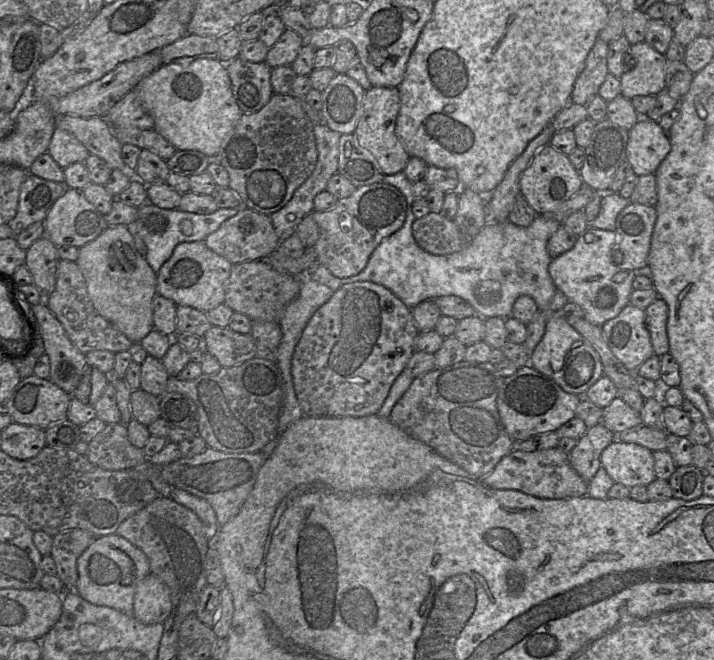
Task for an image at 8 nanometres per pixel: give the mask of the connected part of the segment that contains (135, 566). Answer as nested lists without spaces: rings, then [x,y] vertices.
[[[115,534],[96,537],[77,560],[78,581],[74,591],[88,602],[133,615],[134,594],[138,583],[151,574],[145,553]]]

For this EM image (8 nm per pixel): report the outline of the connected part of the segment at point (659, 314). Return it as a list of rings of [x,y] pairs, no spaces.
[[[658,297],[645,309],[646,324],[650,332],[654,355],[659,357],[669,353],[668,306]]]

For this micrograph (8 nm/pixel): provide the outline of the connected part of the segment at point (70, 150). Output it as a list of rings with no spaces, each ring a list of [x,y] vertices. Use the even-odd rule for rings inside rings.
[[[55,128],[47,152],[62,169],[76,162],[85,163],[90,155],[77,138],[60,128]]]

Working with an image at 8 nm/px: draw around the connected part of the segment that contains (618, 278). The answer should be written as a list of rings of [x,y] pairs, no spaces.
[[[588,226],[584,233],[578,235],[573,248],[553,258],[548,267],[556,288],[565,294],[569,302],[583,309],[588,322],[601,327],[630,303],[634,290],[635,270],[620,268],[612,260],[612,247],[616,242],[616,231]]]

